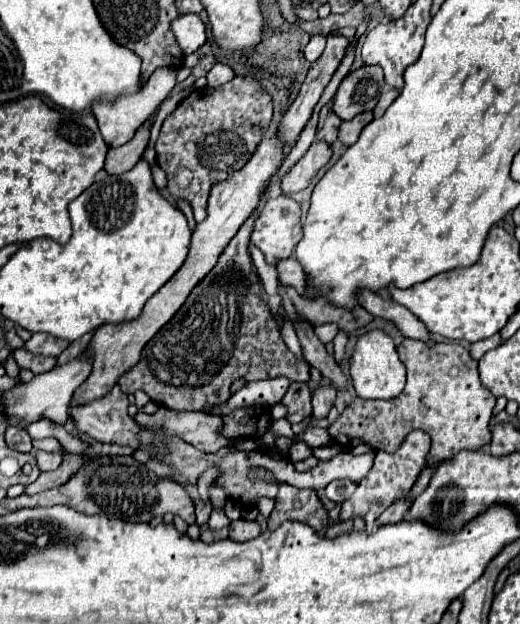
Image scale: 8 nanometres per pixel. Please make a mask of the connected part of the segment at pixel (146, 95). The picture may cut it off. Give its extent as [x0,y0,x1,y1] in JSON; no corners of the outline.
[91,68,177,148]

